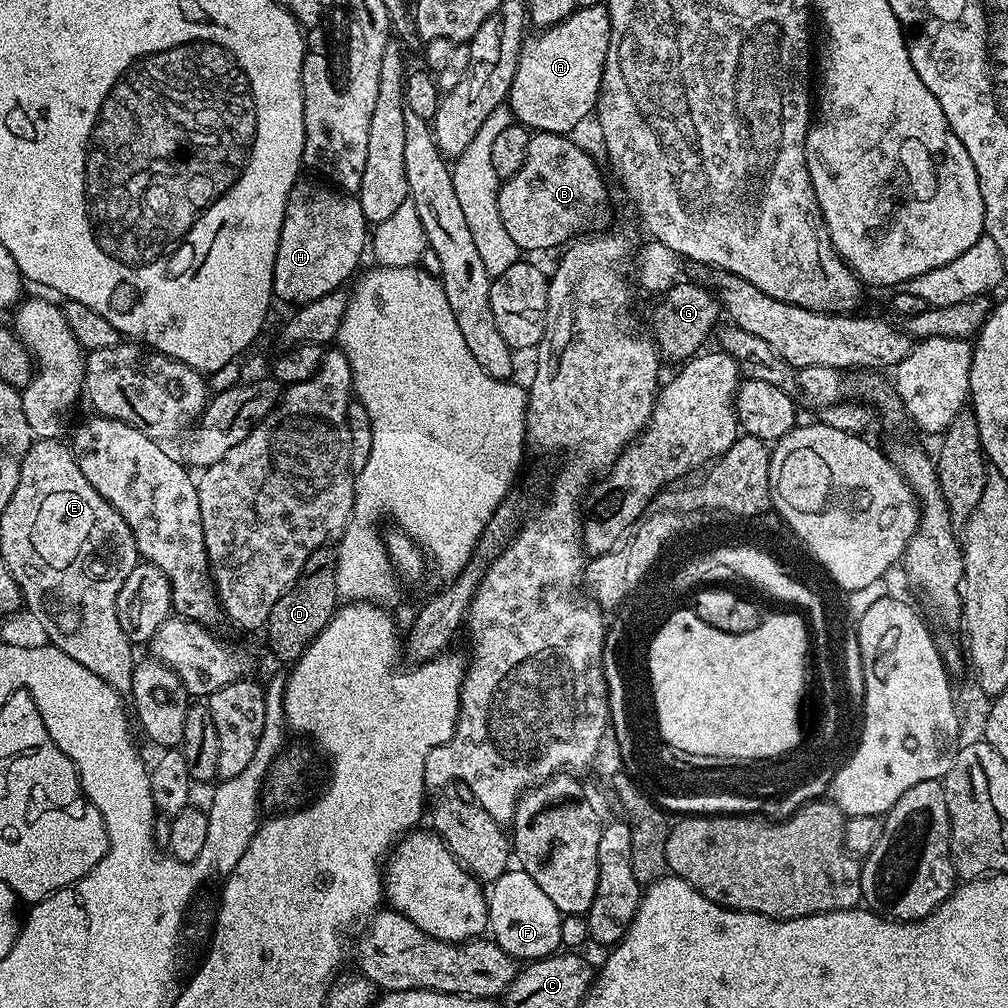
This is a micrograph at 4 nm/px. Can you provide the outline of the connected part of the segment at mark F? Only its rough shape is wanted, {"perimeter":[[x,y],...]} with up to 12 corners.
{"perimeter":[[522,870],[486,892],[491,939],[517,962],[560,948],[561,913]]}

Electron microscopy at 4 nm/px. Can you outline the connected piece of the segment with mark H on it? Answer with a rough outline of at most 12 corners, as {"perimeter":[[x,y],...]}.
{"perimeter":[[290,190],[272,291],[291,306],[343,289],[370,225],[355,195]]}

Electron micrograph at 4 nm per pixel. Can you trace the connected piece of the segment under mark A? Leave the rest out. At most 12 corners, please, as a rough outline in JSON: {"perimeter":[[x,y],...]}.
{"perimeter":[[577,7],[520,47],[507,107],[532,132],[595,113],[608,9]]}

